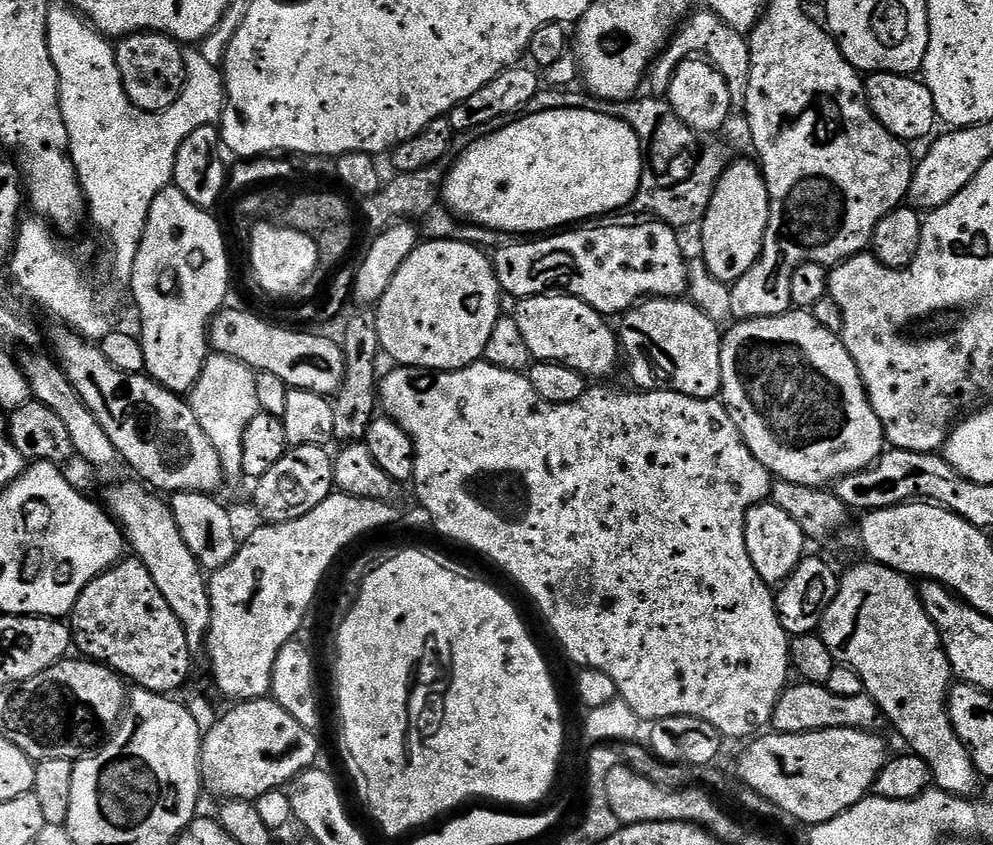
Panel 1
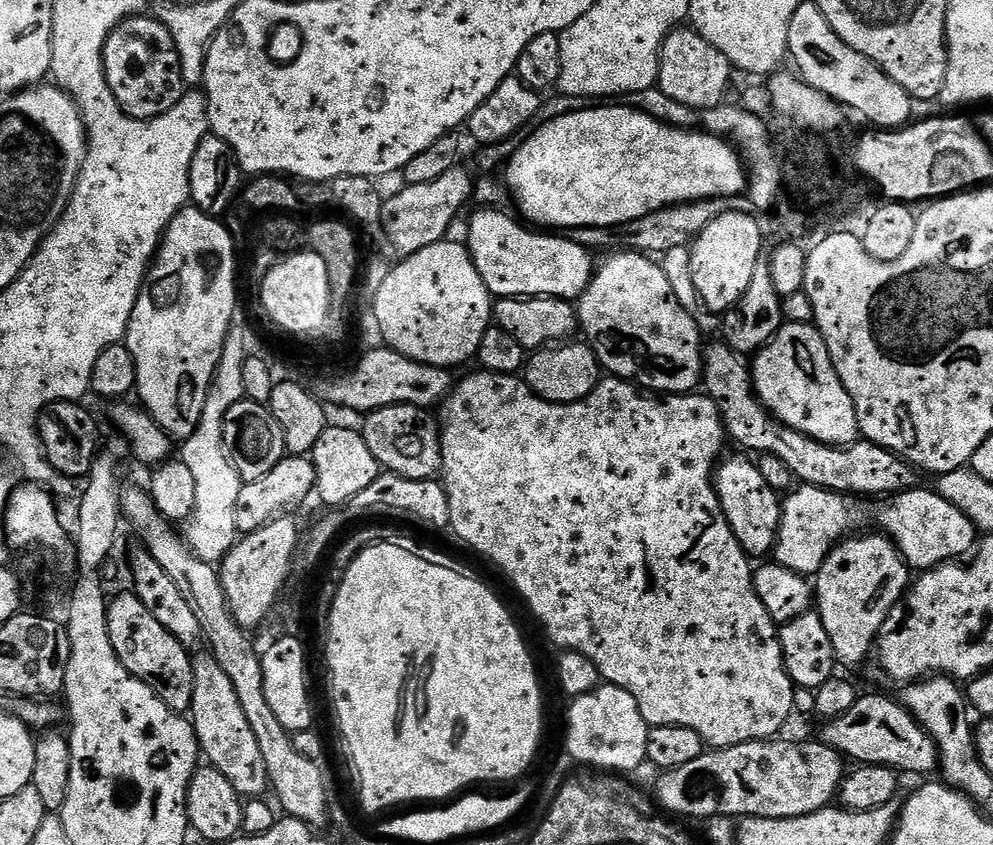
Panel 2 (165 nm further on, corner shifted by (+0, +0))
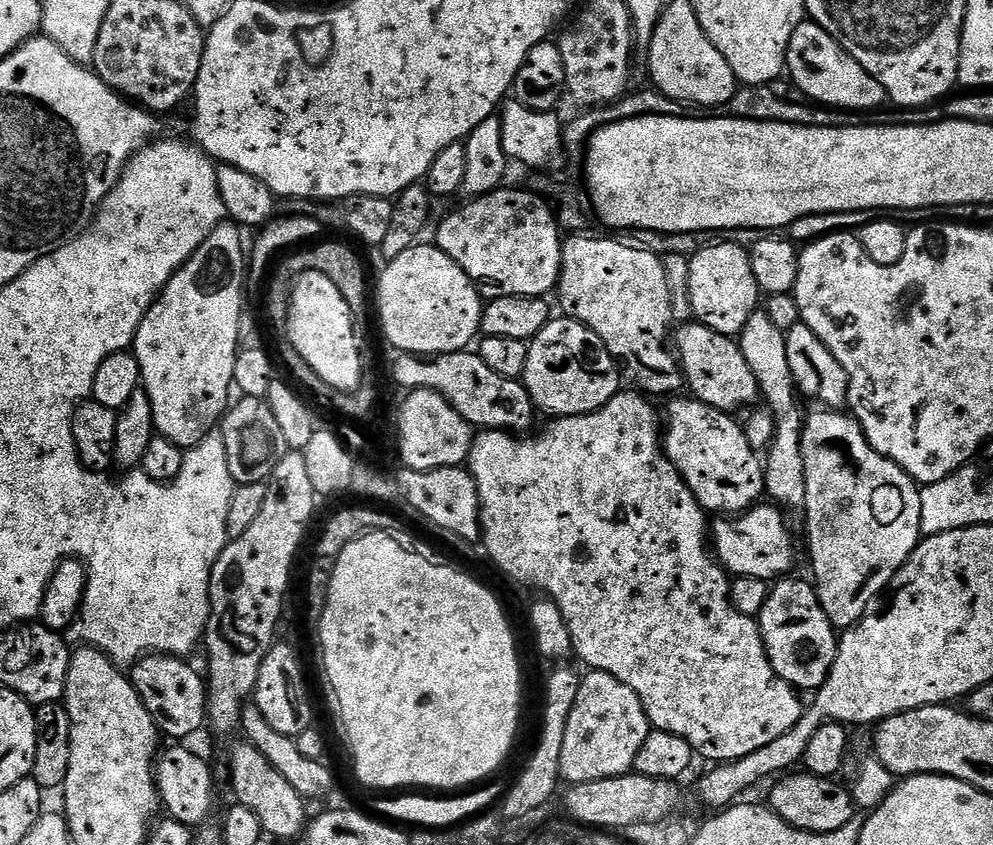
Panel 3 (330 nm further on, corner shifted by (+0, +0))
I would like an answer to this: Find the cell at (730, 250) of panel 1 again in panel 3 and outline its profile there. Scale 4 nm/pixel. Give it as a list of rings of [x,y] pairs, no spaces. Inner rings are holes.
[[[712,244],[693,252],[690,266],[690,306],[695,323],[704,324],[718,334],[739,337],[750,318],[761,307],[762,293],[750,270],[749,249],[736,244]]]

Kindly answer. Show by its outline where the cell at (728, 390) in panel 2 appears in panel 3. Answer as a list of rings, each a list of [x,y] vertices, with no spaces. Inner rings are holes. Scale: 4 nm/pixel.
[[[684,322],[675,329],[674,351],[684,373],[684,384],[695,399],[709,404],[719,412],[735,413],[735,408],[752,404],[761,399],[760,385],[756,383],[750,366],[746,366],[746,354],[733,337],[718,334],[704,324]]]

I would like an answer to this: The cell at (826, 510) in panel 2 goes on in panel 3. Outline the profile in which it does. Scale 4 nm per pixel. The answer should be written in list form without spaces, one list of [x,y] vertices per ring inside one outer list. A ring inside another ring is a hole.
[[[761,502],[731,518],[716,518],[710,524],[710,548],[721,568],[733,577],[745,576],[769,582],[784,578],[796,564],[796,544],[784,521],[785,513],[775,503]]]

